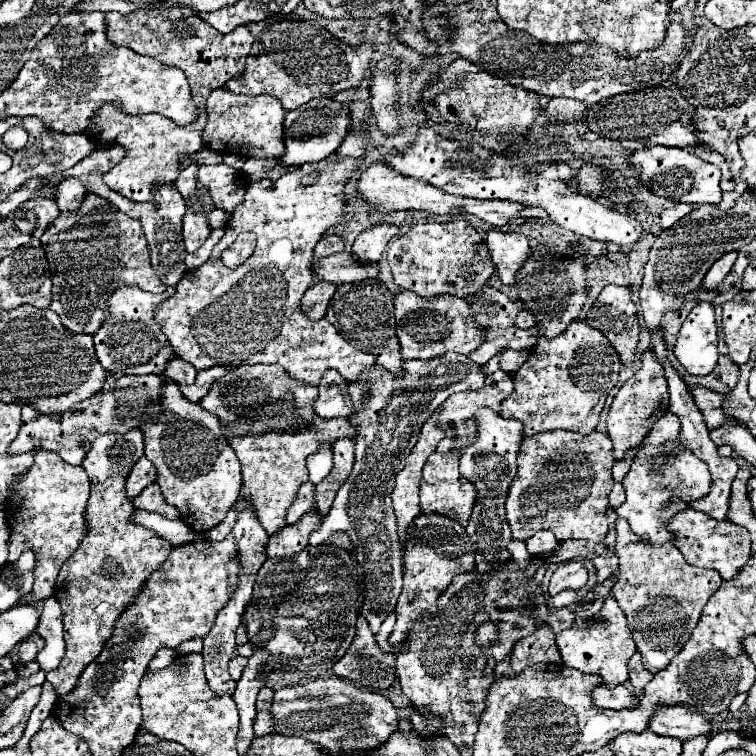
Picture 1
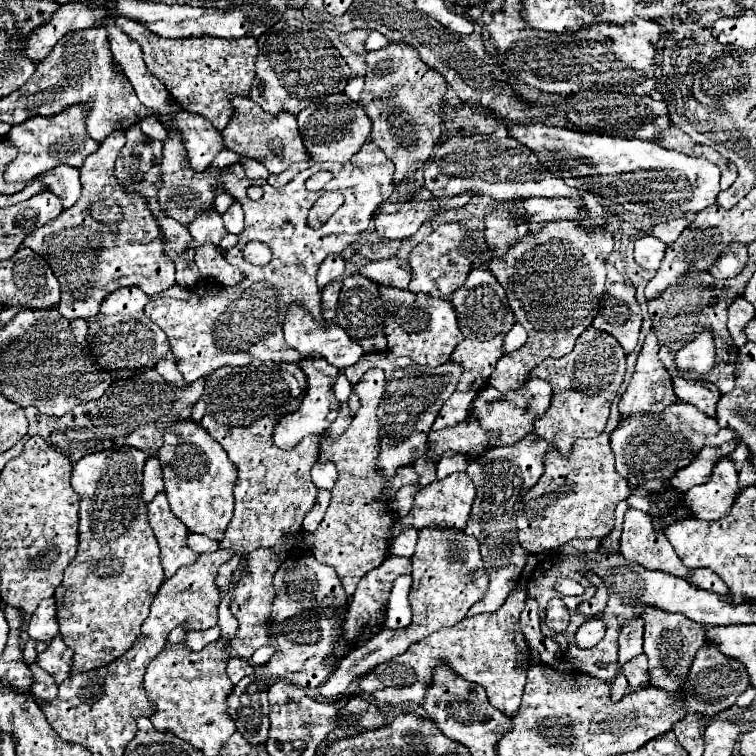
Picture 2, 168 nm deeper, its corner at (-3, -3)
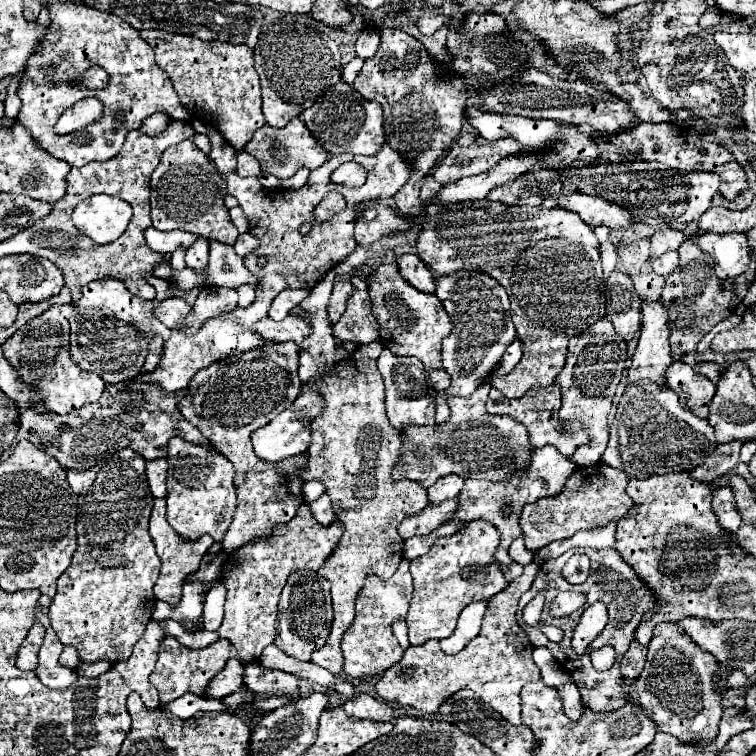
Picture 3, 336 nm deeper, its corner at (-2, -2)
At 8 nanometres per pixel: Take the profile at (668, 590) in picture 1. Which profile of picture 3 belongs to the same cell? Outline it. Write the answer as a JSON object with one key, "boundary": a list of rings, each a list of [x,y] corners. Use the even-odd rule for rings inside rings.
{"boundary":[[[677,622],[657,624],[657,628],[653,630],[653,638],[647,646],[645,668],[639,674],[639,678],[631,684],[627,700],[629,702],[635,700],[637,704],[641,704],[645,708],[647,716],[657,724],[659,732],[673,734],[685,744],[705,748],[717,738],[719,720],[723,714],[721,696],[715,692],[715,688],[711,684],[711,678],[717,670],[719,670],[717,660],[713,660],[713,656],[709,656],[709,652],[701,652],[701,648],[697,648],[697,644],[693,644],[693,640],[689,640],[689,636],[685,636],[685,632],[681,632],[681,628],[677,628]]]}

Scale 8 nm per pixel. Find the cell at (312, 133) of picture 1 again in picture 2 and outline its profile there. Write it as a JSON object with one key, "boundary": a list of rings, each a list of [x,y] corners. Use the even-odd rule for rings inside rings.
{"boundary":[[[328,95],[320,103],[312,103],[302,113],[298,113],[298,127],[302,131],[302,141],[312,157],[312,161],[336,161],[346,163],[354,153],[362,149],[372,131],[372,121],[360,103],[352,101],[348,95]]]}

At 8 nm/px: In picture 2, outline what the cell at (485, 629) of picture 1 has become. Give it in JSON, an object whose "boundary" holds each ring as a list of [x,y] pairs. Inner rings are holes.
{"boundary":[[[522,579],[508,595],[500,611],[466,617],[450,629],[434,631],[430,637],[412,643],[406,653],[378,665],[378,669],[358,679],[358,687],[402,687],[404,683],[422,683],[420,705],[424,703],[426,689],[432,683],[434,669],[440,661],[448,661],[448,667],[466,681],[478,683],[486,689],[488,701],[508,717],[514,717],[520,709],[520,697],[526,683],[526,671],[530,667],[530,647],[520,629],[520,613],[526,601],[526,581]]]}

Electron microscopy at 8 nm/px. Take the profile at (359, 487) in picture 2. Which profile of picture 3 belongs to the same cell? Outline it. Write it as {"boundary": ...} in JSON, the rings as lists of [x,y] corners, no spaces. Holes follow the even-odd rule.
{"boundary":[[[377,340],[375,344],[359,346],[341,364],[335,364],[329,376],[323,376],[313,382],[313,388],[321,392],[325,398],[325,410],[311,422],[311,446],[307,450],[309,464],[307,464],[307,470],[301,472],[301,478],[305,482],[321,480],[327,486],[327,494],[333,502],[335,522],[343,526],[343,536],[337,542],[335,552],[329,556],[329,560],[325,560],[325,566],[317,570],[319,576],[331,582],[335,618],[333,618],[333,628],[325,646],[313,652],[311,662],[327,668],[333,674],[339,674],[343,670],[343,654],[341,654],[339,642],[341,642],[345,628],[355,618],[355,596],[363,588],[365,576],[377,574],[383,580],[387,580],[395,574],[403,558],[403,538],[397,534],[397,526],[401,524],[403,518],[423,510],[429,504],[427,488],[423,484],[417,484],[415,480],[393,480],[391,476],[393,468],[399,464],[399,458],[401,458],[401,432],[389,424],[387,414],[385,414],[385,404],[383,404],[385,388],[383,388],[383,380],[375,364],[381,350],[383,350],[381,340]]]}

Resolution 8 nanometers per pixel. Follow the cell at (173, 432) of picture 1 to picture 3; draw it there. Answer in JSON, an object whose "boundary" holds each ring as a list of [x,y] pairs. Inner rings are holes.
{"boundary":[[[173,438],[167,448],[169,476],[167,476],[167,520],[177,534],[189,540],[197,540],[209,534],[215,542],[221,542],[229,524],[233,510],[237,508],[237,496],[233,486],[233,464],[213,452],[213,448],[201,448],[201,444],[189,444],[187,440]]]}

